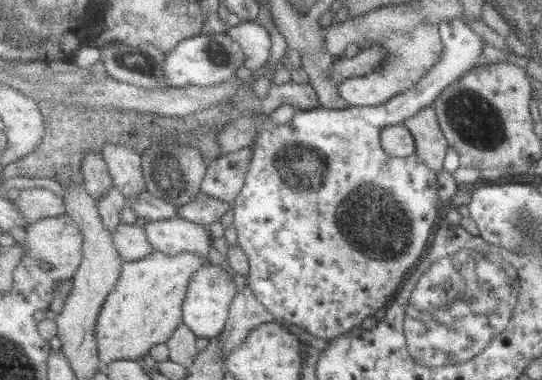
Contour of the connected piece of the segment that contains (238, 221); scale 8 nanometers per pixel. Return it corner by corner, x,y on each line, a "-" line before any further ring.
452,18
440,21
438,24
438,34
442,43
442,52
438,62
423,74
423,77
410,89
400,94
390,97
386,102
376,106
349,106
347,109
325,109
317,106
306,110
296,110
289,121
277,124
277,121
270,114
263,112
249,112
250,117
260,119
262,124
258,129
258,134
254,137
252,149
255,156
250,163
250,171
246,177
246,184
242,192
233,203
235,216
233,225
237,229
237,243
247,252
250,259
250,274
247,276
259,301
277,317
283,318
285,324
301,335
306,337
317,337
324,340
334,340
335,337
342,336
351,327
359,326
361,320
385,305
385,301
391,299
391,295
397,291
401,279
405,273
415,266
418,259
422,257
428,247
429,237
433,231
433,221
437,217
438,197
436,196
436,173
427,167
417,156
407,156
397,158
387,156
379,145
379,130
383,126
390,126
402,123
402,119
413,115
419,108
429,106
430,103
441,93
442,89
451,85
456,79
474,65
476,59
481,58
481,49
486,44
485,36
481,36
471,30
463,20

